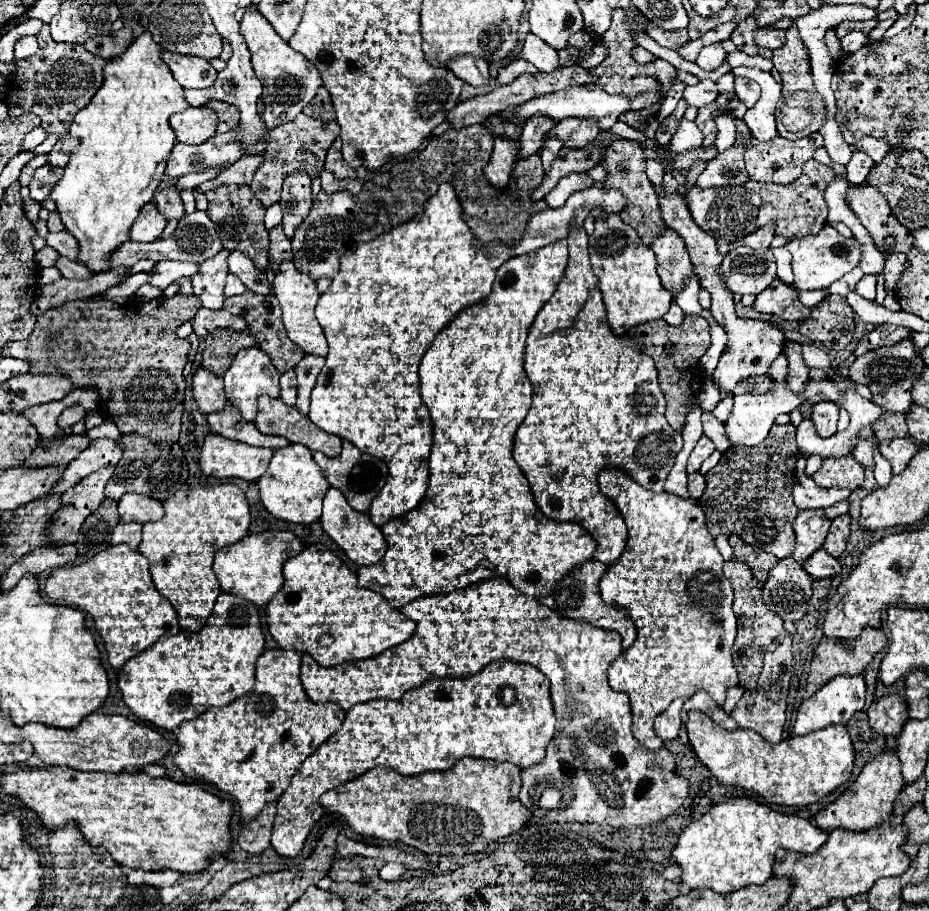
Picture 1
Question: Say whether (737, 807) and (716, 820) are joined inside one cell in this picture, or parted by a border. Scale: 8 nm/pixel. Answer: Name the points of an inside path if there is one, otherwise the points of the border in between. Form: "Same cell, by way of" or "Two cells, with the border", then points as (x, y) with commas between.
Same cell, by way of (721, 821)

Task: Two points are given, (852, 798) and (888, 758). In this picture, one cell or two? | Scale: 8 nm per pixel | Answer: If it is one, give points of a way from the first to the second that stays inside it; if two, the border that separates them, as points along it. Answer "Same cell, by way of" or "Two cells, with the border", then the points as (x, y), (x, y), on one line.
Same cell, by way of (870, 787)

